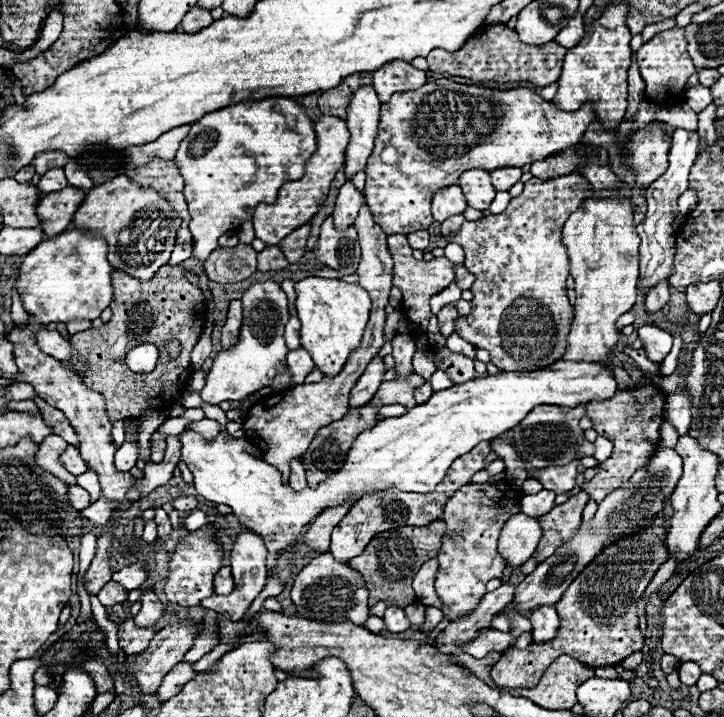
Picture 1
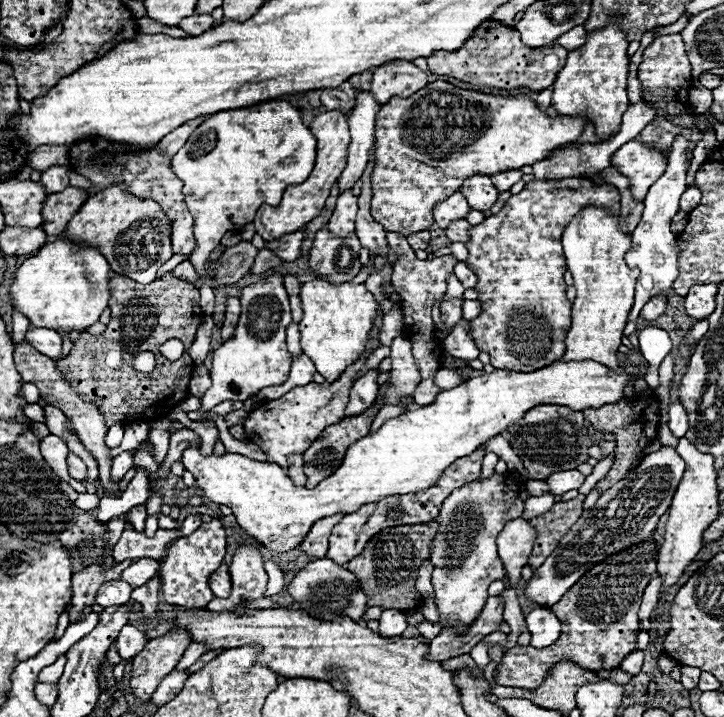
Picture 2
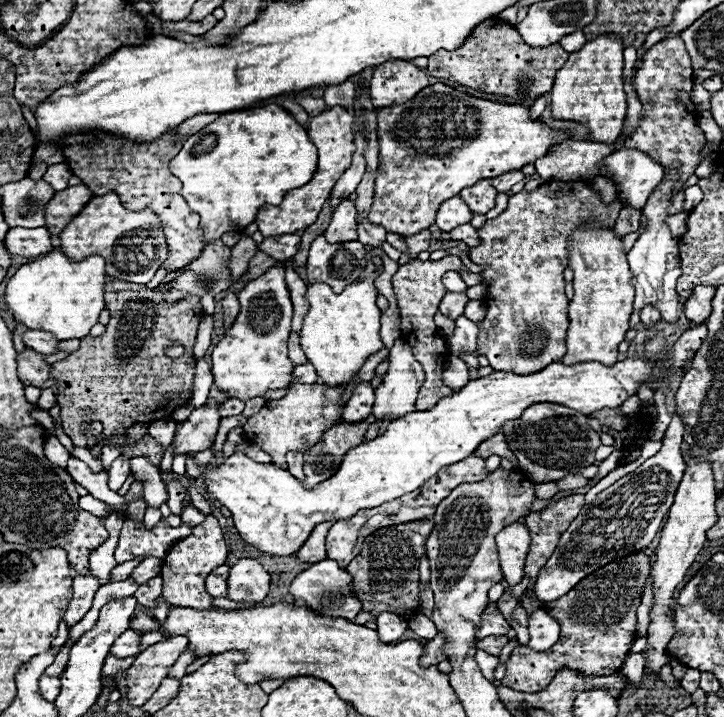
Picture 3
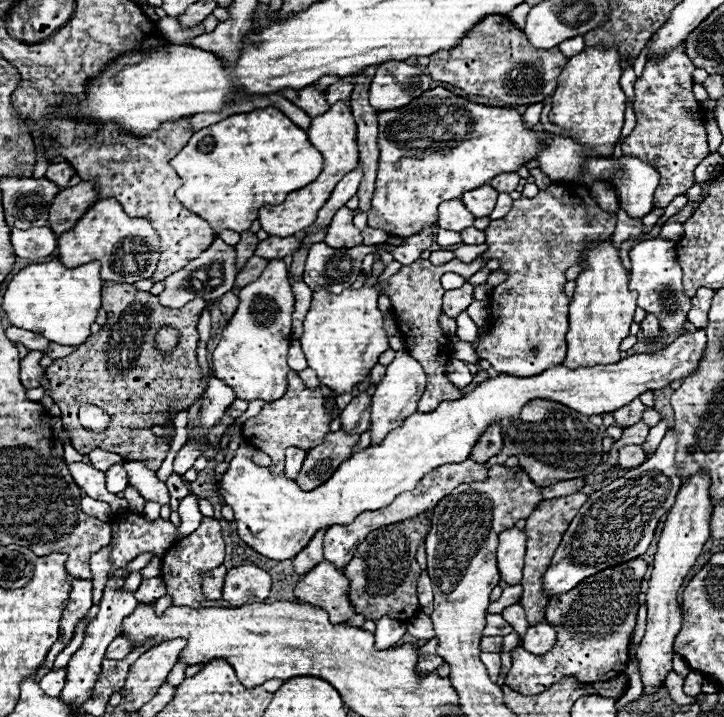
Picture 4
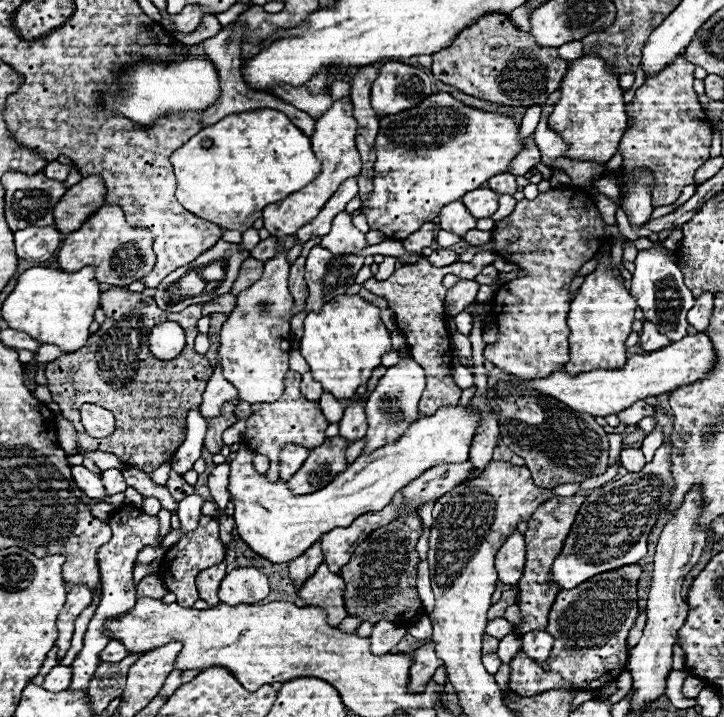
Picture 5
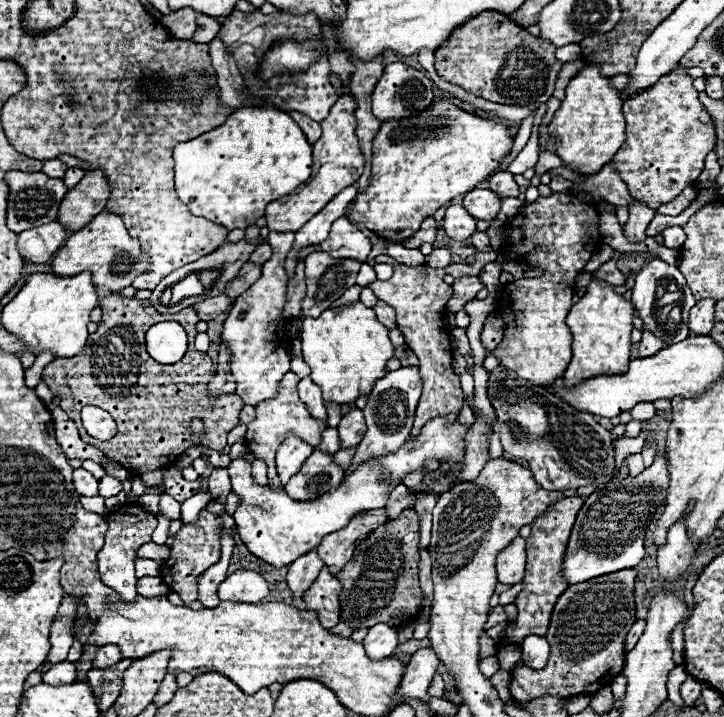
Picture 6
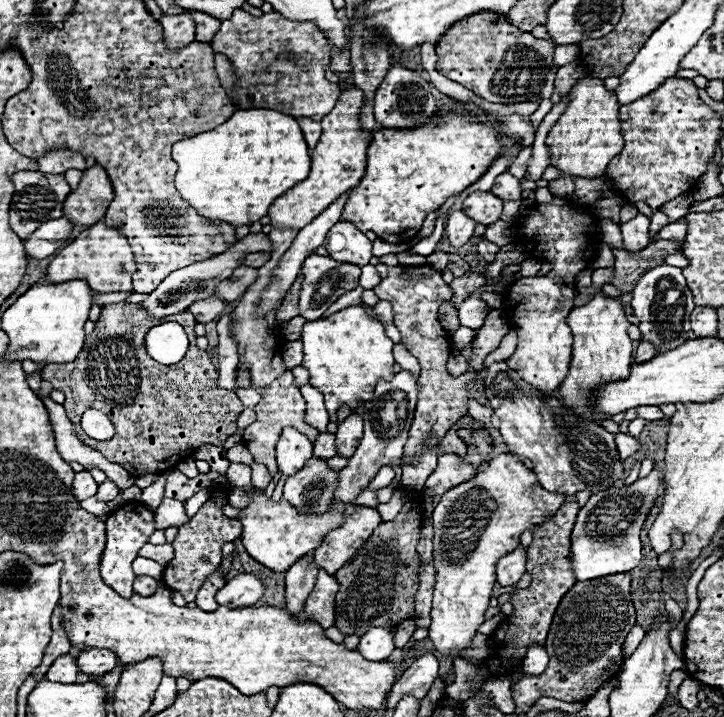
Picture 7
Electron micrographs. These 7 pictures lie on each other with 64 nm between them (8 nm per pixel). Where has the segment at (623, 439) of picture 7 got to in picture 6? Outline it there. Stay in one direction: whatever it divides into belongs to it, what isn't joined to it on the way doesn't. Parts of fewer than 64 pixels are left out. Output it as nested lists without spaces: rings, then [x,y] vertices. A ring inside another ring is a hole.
[[[639,435],[638,438],[628,438],[628,436],[620,436],[620,438],[616,438],[616,462],[618,462],[618,466],[622,466],[624,464],[624,460],[626,460],[626,456],[630,456],[630,454],[638,454],[640,450],[642,450],[642,446],[645,444],[645,437]]]

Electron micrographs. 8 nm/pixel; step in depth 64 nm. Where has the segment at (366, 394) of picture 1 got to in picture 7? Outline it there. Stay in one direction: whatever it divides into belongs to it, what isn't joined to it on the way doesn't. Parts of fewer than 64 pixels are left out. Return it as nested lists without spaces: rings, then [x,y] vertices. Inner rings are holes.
[[[358,414],[348,416],[340,422],[336,432],[336,456],[350,458],[362,440],[362,418]]]

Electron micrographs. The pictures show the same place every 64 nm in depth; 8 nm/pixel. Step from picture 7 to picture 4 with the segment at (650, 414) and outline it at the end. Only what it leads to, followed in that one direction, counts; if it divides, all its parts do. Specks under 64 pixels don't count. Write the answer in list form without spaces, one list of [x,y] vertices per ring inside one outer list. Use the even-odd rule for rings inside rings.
[[[636,398],[636,400],[632,400],[630,404],[626,404],[624,408],[620,408],[620,410],[616,410],[616,412],[614,412],[616,424],[620,424],[620,426],[624,426],[624,428],[628,428],[628,426],[632,426],[632,424],[640,422],[640,420],[642,420],[642,414],[644,414],[646,410],[648,410],[648,406],[644,406],[644,404]]]

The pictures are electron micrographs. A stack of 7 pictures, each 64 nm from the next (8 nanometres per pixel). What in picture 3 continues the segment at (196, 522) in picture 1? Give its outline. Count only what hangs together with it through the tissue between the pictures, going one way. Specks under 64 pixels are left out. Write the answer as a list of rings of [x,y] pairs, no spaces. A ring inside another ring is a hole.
[[[124,518],[114,558],[118,564],[122,564],[126,560],[134,560],[138,556],[162,556],[164,558],[168,548],[176,540],[190,536],[190,532],[192,532],[192,528],[186,524],[172,528],[170,524],[166,524],[166,520],[160,520],[150,530],[132,518]]]

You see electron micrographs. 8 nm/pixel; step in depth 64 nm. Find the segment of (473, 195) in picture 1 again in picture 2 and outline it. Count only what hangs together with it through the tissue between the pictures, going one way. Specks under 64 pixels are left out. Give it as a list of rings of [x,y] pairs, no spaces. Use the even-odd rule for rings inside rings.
[[[472,176],[464,182],[464,186],[460,188],[460,192],[464,194],[464,198],[468,200],[472,210],[480,210],[486,212],[494,206],[494,202],[498,200],[498,190],[492,186],[490,176]]]

